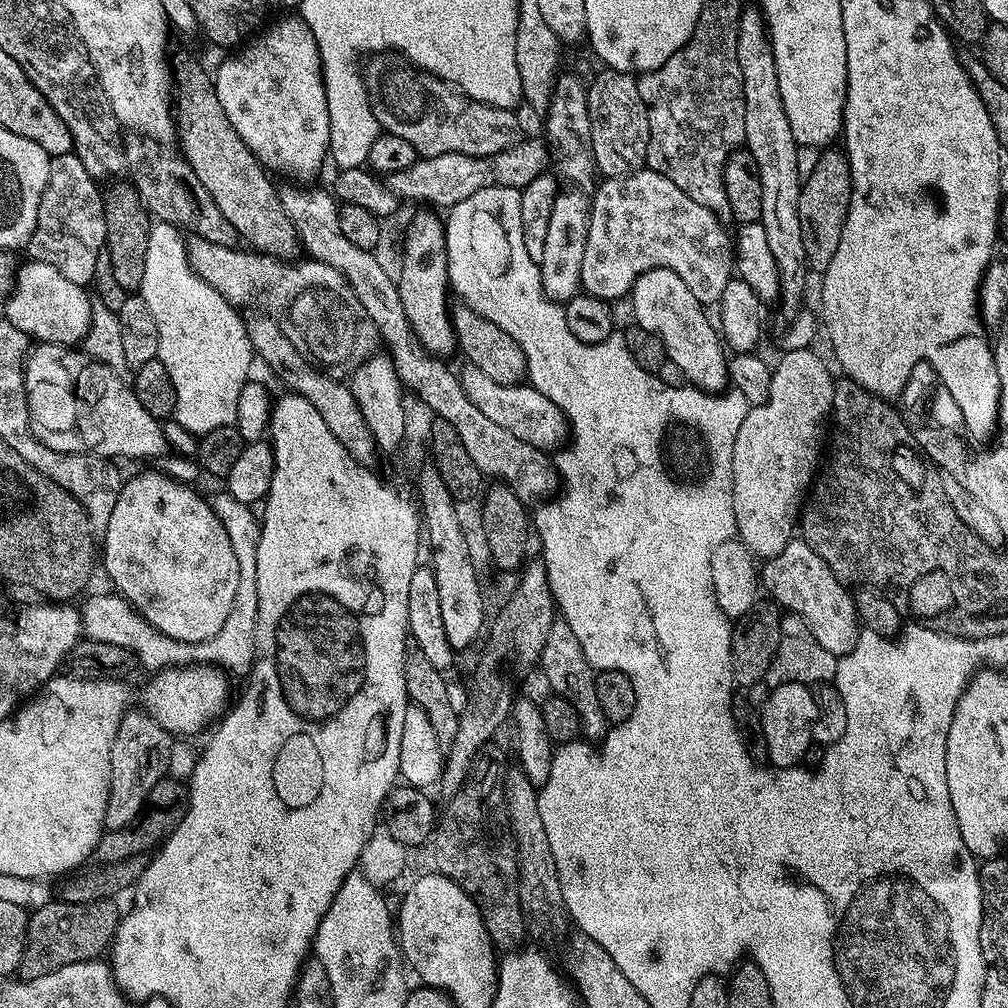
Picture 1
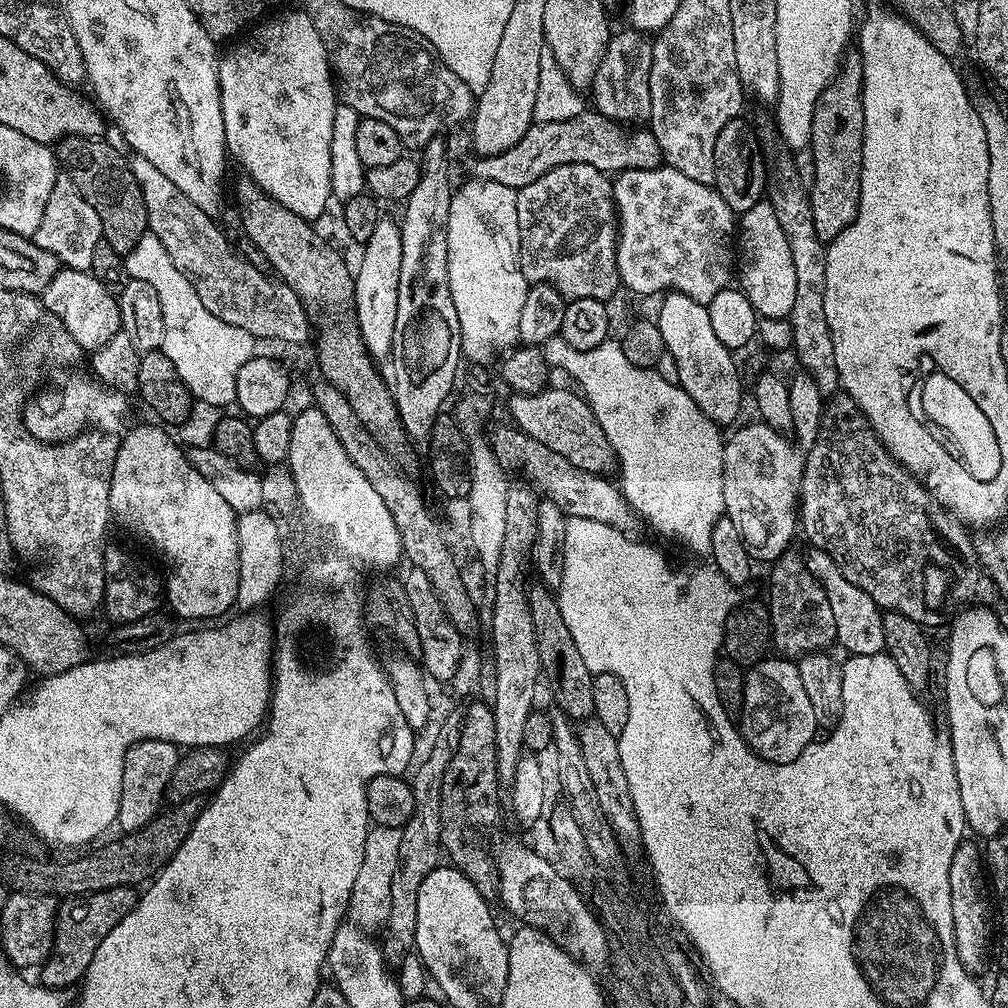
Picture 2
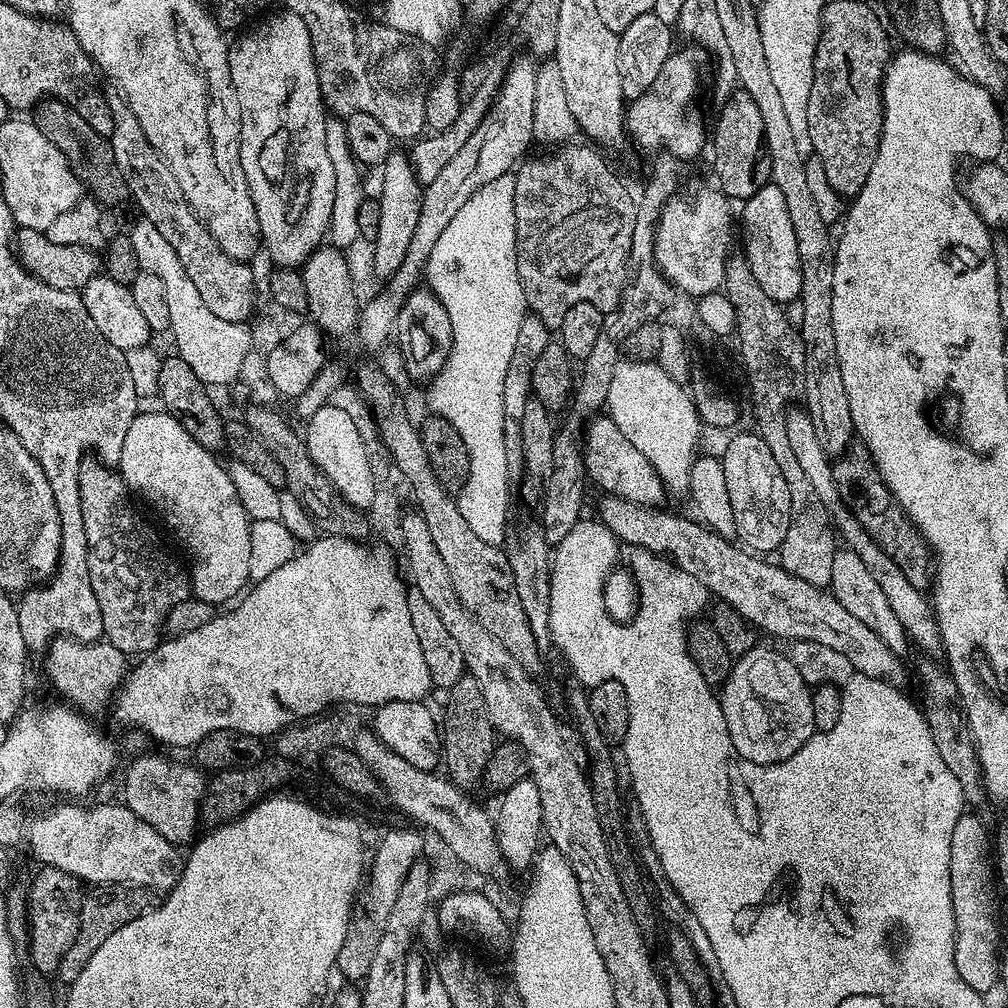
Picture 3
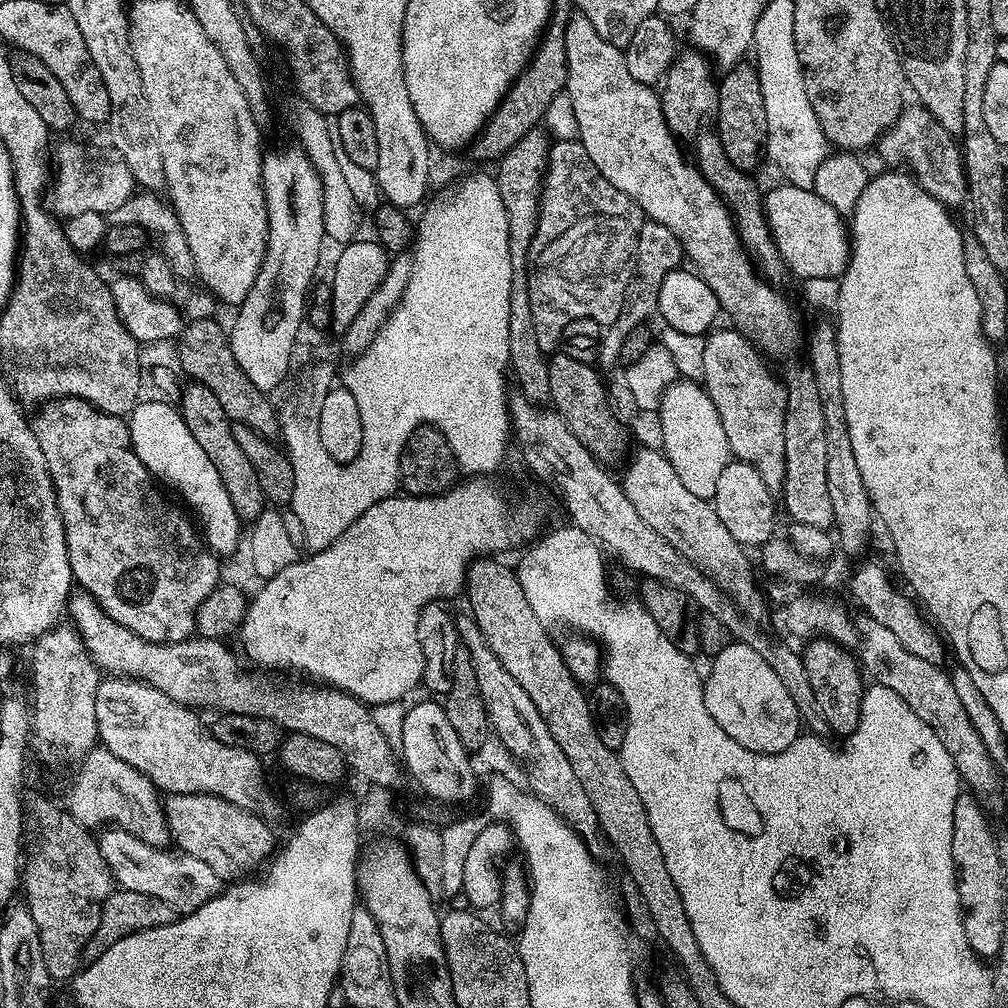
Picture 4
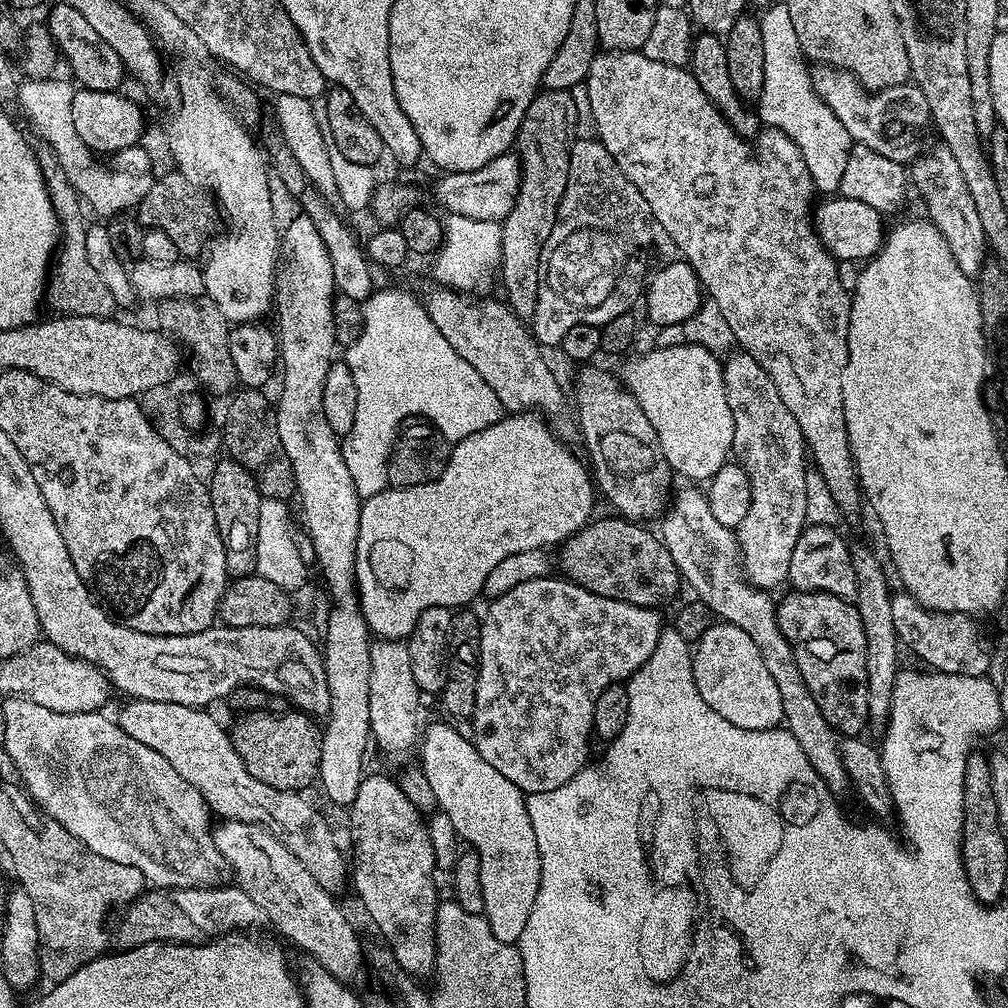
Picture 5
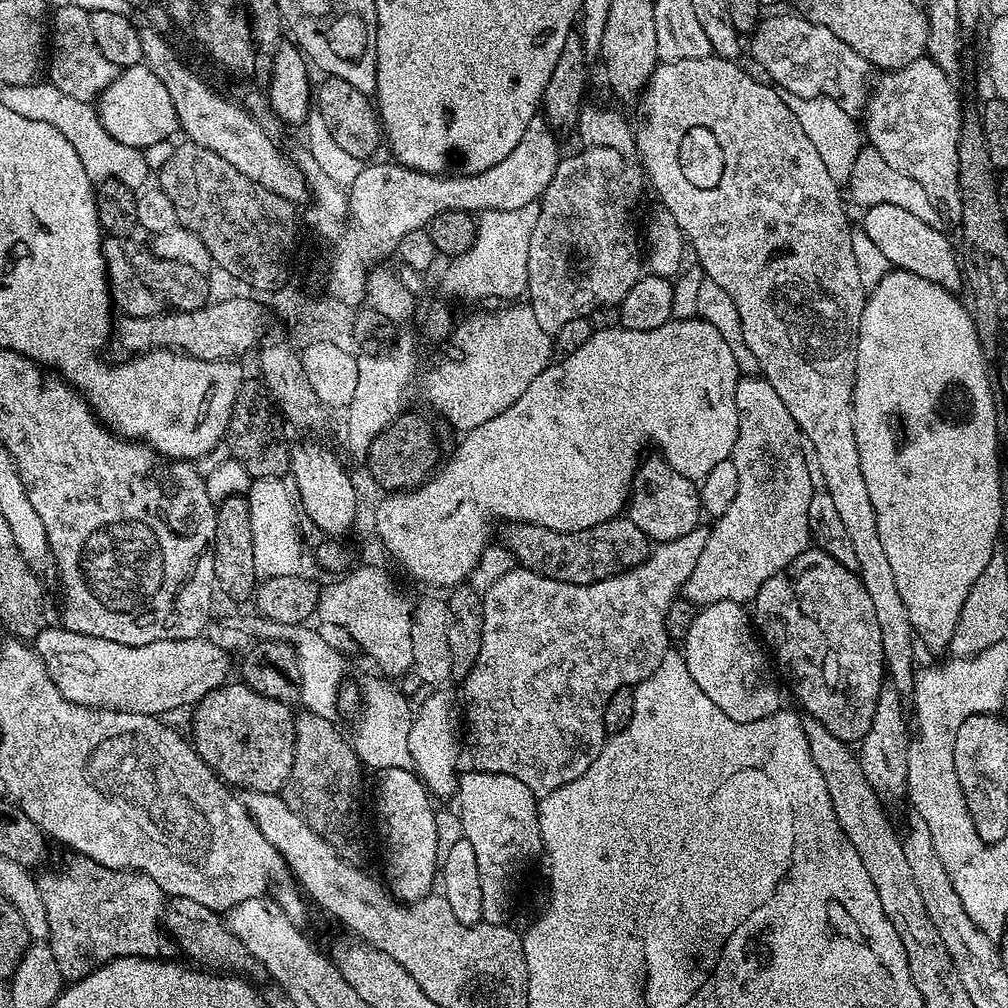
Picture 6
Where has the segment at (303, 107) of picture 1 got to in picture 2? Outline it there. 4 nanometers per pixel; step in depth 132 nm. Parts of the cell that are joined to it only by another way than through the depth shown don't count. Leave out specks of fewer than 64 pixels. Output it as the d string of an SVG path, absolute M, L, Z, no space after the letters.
M277 11L261 19L243 37L245 40L237 48L232 48L220 56L220 101L224 140L228 143L231 159L240 160L241 166L248 171L245 173L267 196L286 206L286 210L298 214L298 218L316 222L323 214L328 200L333 199L330 138L334 138L334 114L338 93L326 46L307 11L284 11Z

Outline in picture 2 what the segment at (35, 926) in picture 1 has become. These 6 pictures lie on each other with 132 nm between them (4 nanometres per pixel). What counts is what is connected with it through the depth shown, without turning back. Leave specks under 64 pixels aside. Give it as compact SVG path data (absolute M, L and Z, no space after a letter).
M135 887L111 888L95 892L92 896L68 898L59 905L56 913L56 929L52 932L52 949L48 959L38 969L39 983L45 988L65 990L71 984L79 985L92 961L94 950L126 914L135 908L138 892Z

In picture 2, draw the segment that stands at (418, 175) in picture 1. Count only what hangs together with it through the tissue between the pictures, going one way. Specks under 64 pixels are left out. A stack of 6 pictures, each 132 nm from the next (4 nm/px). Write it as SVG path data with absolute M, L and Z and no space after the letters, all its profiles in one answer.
M585 110L566 122L533 123L530 130L514 146L502 150L502 154L476 156L473 159L471 175L486 182L499 182L501 186L510 186L517 190L538 182L542 174L567 164L585 164L594 166L605 174L619 174L627 168L658 168L662 157L660 147L651 131L636 132L628 137L621 125L615 120L608 120L600 112Z

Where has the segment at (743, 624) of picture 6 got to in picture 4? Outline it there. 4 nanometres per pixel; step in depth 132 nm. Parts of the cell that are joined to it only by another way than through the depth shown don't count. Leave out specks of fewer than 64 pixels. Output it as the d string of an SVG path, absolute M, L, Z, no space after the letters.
M739 642L726 645L719 654L711 657L712 669L708 676L702 680L702 695L706 702L706 710L710 710L710 718L738 742L738 746L746 746L746 750L751 752L761 752L762 754L778 754L786 750L802 734L802 721L798 714L798 706L794 706L794 698L790 698L790 690L782 686L782 678L770 670L770 662L758 654L750 646Z

